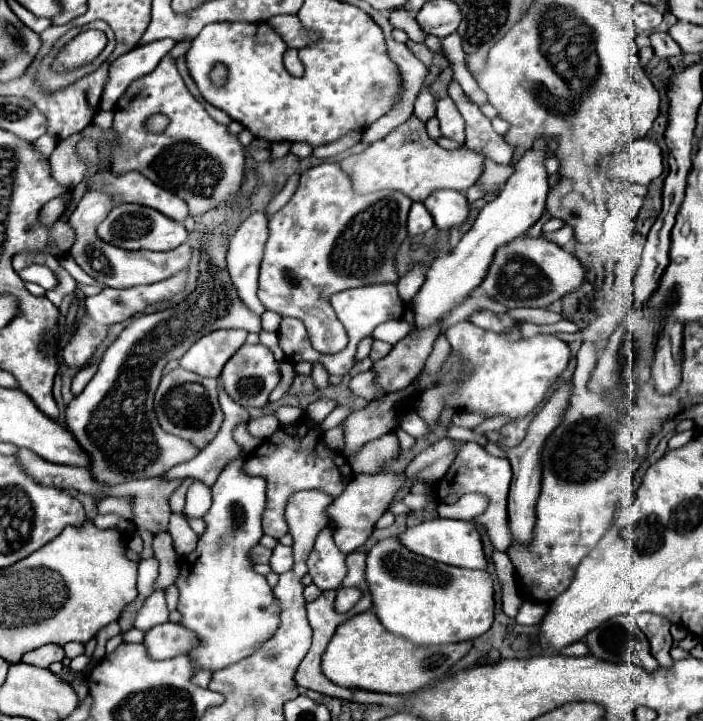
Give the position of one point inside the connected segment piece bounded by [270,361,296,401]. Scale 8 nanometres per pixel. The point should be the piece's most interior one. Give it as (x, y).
(287, 372)

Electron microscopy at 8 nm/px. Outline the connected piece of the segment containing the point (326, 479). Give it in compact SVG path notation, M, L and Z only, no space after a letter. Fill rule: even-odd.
M300 419L294 425L280 427L272 437L264 439L264 443L248 455L244 471L248 475L262 475L268 481L266 511L262 519L262 527L266 535L274 539L280 539L286 535L288 527L284 521L284 509L292 493L304 491L304 489L320 489L332 497L338 497L344 491L344 487L350 483L354 473L348 461L340 453L328 449L320 437L322 437L320 425L308 419ZM342 469L344 469L344 479L342 479Z

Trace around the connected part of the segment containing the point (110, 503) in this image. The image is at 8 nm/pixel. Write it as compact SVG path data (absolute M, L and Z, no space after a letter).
M106 497L100 505L98 505L98 513L104 515L104 513L114 513L126 521L132 521L134 515L132 515L132 499L130 497Z

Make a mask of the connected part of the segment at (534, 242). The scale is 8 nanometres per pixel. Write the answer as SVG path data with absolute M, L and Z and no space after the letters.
M518 237L496 253L480 289L488 297L508 307L548 307L550 303L560 301L570 291L578 289L584 283L584 277L586 269L578 257L564 251L556 243L550 243L544 237Z

